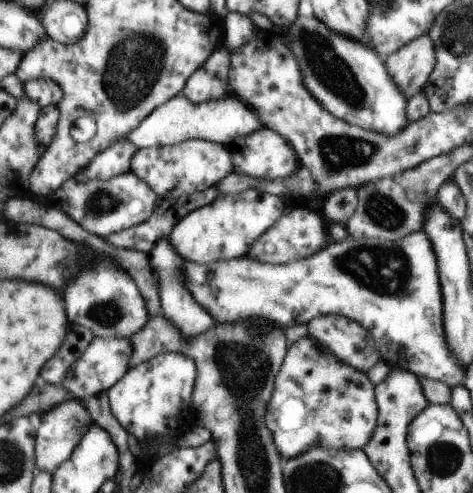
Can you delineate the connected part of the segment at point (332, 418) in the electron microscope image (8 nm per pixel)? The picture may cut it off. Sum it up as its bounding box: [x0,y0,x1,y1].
[265,338,378,459]

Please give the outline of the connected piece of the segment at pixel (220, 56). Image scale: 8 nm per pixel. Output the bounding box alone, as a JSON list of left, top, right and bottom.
[184,48,231,104]

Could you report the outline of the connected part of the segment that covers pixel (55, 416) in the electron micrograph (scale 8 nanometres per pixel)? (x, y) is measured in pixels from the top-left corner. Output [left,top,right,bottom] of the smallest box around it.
[36,398,93,474]

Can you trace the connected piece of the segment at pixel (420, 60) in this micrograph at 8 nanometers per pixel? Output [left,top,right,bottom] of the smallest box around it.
[384,33,435,99]

